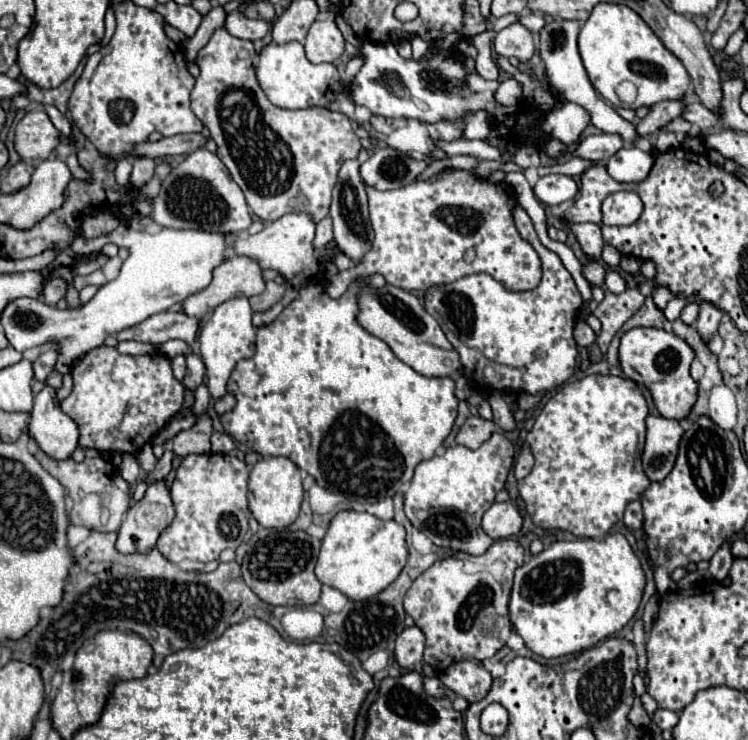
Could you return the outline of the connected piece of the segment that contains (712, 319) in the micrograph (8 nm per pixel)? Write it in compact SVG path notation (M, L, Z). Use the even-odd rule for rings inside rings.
M702 300L700 302L700 316L696 320L696 330L700 330L700 336L704 338L704 342L708 342L708 338L718 330L718 324L722 320L722 310L716 308L712 302Z

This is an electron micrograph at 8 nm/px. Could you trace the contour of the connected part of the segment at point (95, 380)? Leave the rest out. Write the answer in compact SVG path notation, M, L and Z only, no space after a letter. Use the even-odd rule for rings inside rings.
M100 346L72 368L72 378L74 388L62 402L62 410L78 424L82 448L136 454L184 404L184 386L174 378L170 360L158 352L124 356L116 348Z

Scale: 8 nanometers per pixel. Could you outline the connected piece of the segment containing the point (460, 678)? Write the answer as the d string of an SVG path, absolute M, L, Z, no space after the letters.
M454 662L442 676L442 684L454 694L466 698L470 704L484 698L492 686L492 676L486 672L482 662Z

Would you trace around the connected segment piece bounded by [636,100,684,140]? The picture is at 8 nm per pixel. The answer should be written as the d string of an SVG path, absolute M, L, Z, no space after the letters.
M666 100L666 102L658 102L650 108L648 116L642 118L638 124L636 124L636 134L640 138L646 138L650 140L654 132L658 132L660 128L664 128L668 122L672 122L674 118L680 116L680 110L684 108L684 100L678 100L678 102L672 102L672 100Z

